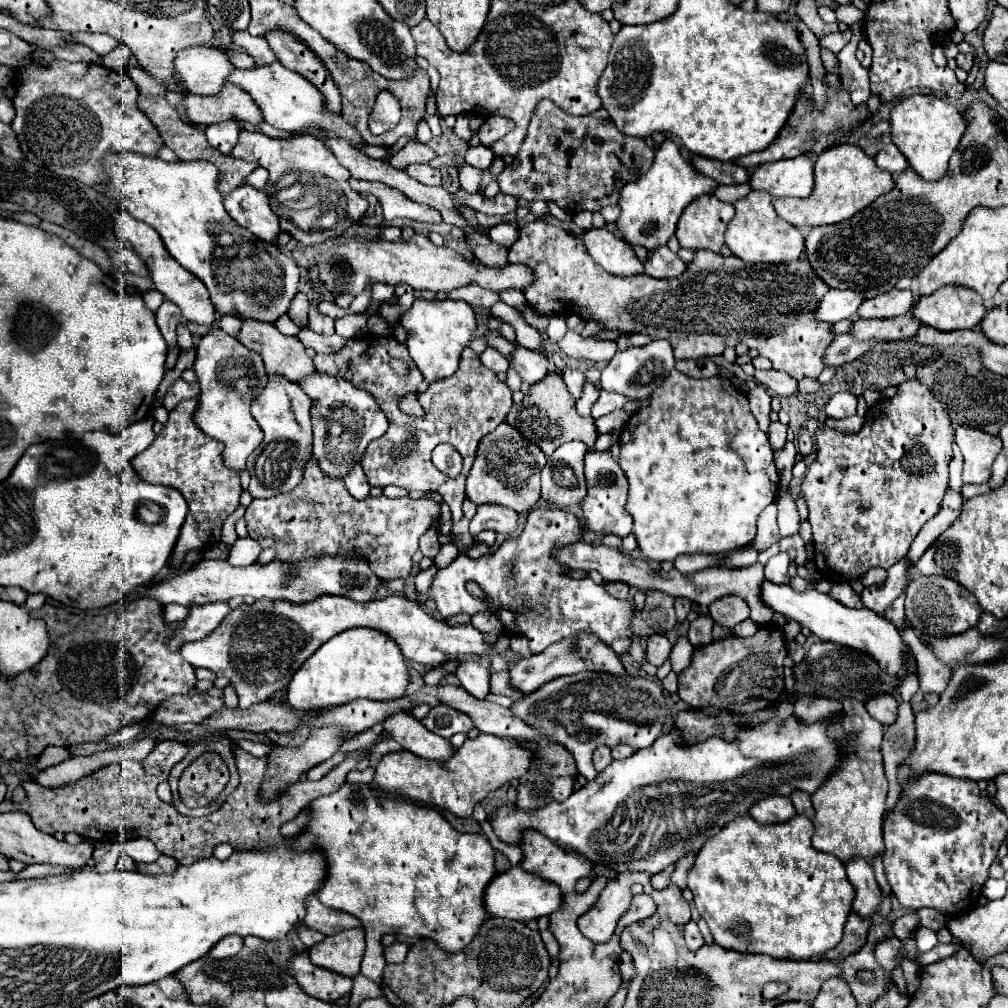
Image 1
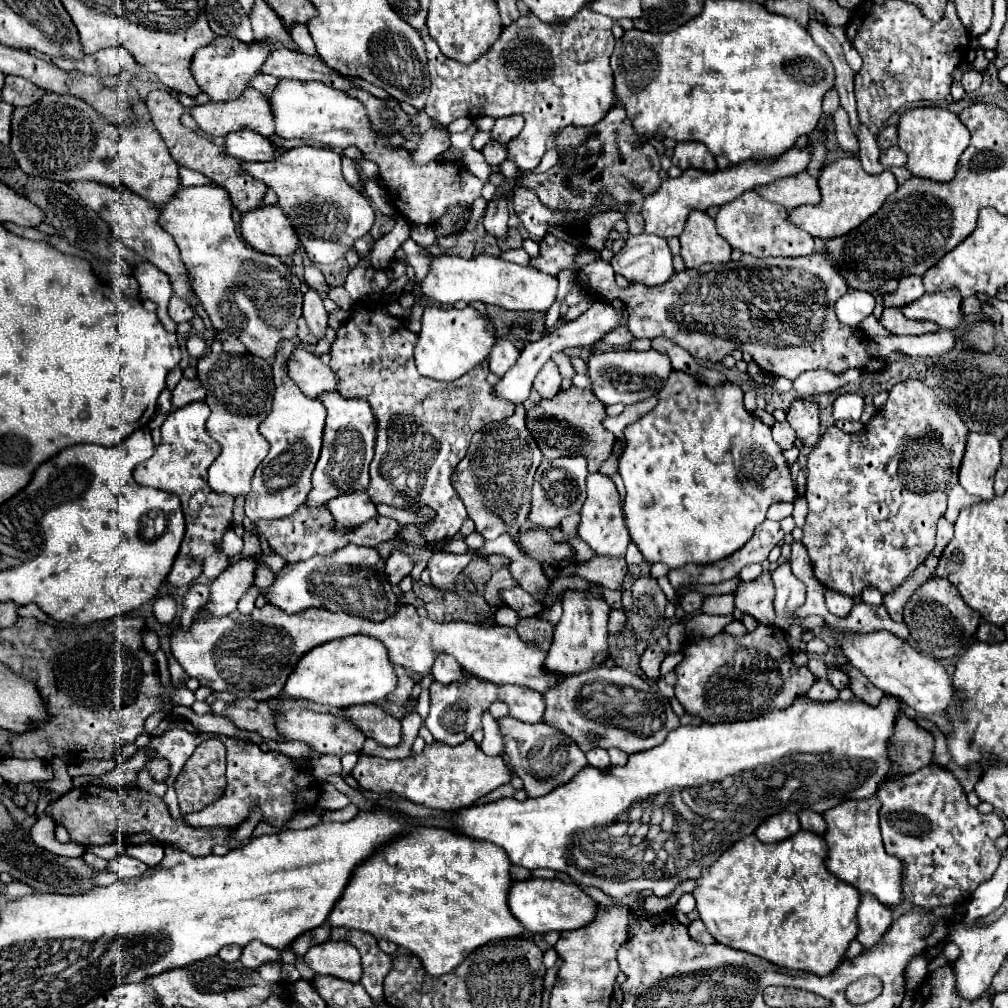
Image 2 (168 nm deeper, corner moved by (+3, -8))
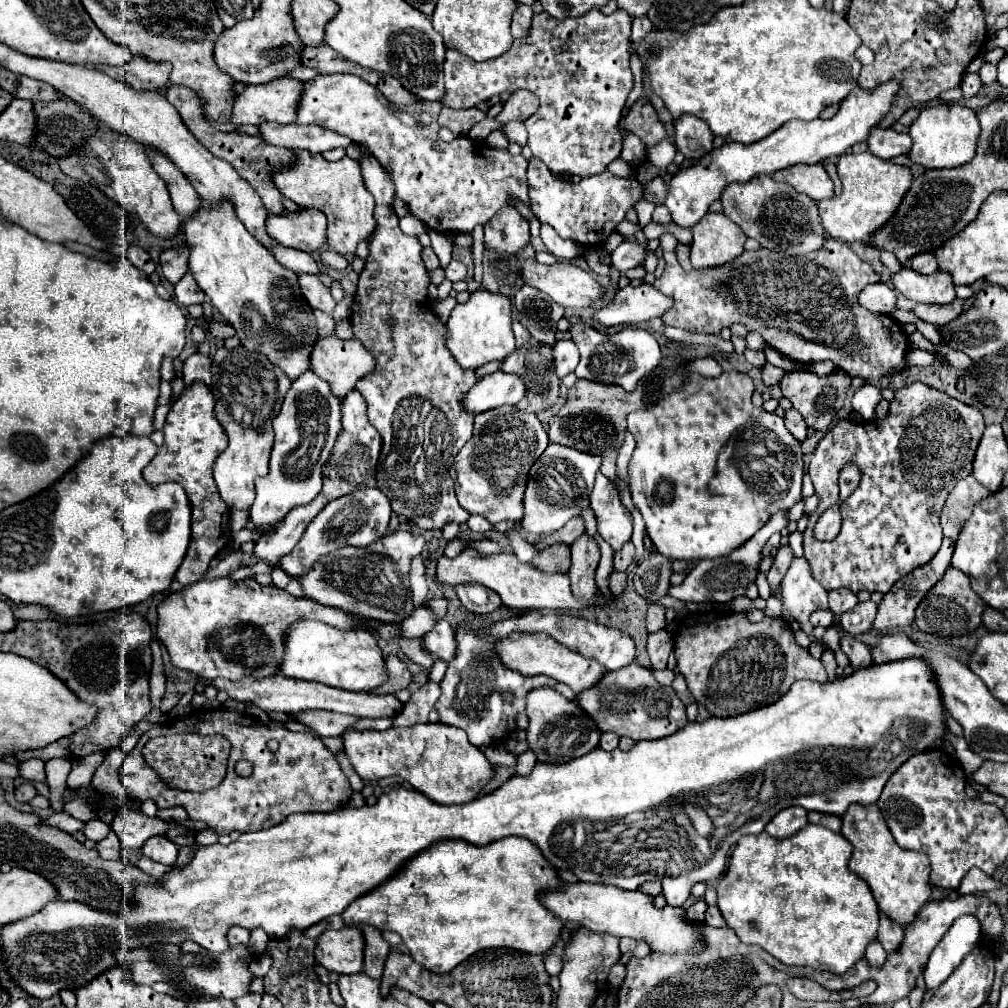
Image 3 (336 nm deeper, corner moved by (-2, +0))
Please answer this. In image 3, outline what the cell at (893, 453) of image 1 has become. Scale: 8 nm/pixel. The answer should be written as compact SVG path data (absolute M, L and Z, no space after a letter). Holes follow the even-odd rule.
M915 382L911 386L897 390L895 400L891 402L891 408L889 408L889 416L883 420L869 420L859 424L853 424L849 420L837 422L819 442L809 462L809 476L815 484L815 494L819 494L821 498L819 508L809 516L809 526L803 532L805 558L811 564L813 578L825 590L849 588L855 594L859 590L885 594L891 590L891 586L899 578L927 564L941 548L943 534L941 534L939 514L941 514L943 502L947 500L955 484L961 478L971 474L973 456L983 436L983 430L985 430L985 422L977 408L967 406L955 398L949 398L947 394L935 388L929 388L921 382ZM847 462L859 464L863 472L863 480L847 500L841 500L837 474ZM835 504L839 504L839 510L841 510L841 520L843 520L841 532L837 534L835 540L821 542L813 536L813 528L819 516Z

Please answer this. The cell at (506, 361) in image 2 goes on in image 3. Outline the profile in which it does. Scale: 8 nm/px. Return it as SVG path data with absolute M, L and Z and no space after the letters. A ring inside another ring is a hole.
M515 320L513 324L513 332L515 332L515 338L517 338L517 350L507 356L503 360L503 366L501 370L503 372L511 372L511 374L517 374L521 376L521 380L525 382L527 386L527 394L525 398L517 404L519 410L527 410L531 414L539 414L539 412L545 412L547 408L551 408L555 404L555 400L559 400L559 390L561 390L561 380L559 376L553 372L553 352L549 346L541 344L539 340L535 340L525 328L521 322ZM551 366L551 370L549 370Z

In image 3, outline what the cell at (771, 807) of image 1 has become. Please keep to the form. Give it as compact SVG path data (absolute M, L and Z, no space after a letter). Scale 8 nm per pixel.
M791 806L791 808L785 808L781 810L767 826L765 826L765 832L775 836L775 838L789 838L793 836L795 832L799 832L801 828L805 828L809 822L807 822L807 810L805 808L797 808L797 806Z

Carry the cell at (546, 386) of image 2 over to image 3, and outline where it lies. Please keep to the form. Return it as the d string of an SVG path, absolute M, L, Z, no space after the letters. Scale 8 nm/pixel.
M569 340L557 342L553 348L553 354L555 354L555 372L559 378L563 378L565 374L575 370L577 360L579 360L579 352L573 342L569 342Z

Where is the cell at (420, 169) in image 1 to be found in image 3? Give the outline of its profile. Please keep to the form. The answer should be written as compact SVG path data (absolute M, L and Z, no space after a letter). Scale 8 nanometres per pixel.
M321 74L309 82L305 82L305 92L297 110L297 124L319 124L323 128L335 130L347 138L351 138L355 144L365 144L381 164L389 170L397 198L407 204L409 212L419 218L423 224L427 224L431 230L441 234L453 234L453 232L473 232L477 224L485 226L497 212L505 206L513 206L511 196L529 206L529 194L527 194L527 160L523 154L509 154L509 150L495 150L483 146L477 140L471 140L467 136L457 136L451 144L441 144L437 138L429 136L427 126L417 122L405 112L405 120L399 108L395 108L385 96L371 86L369 82L361 80L353 74Z

